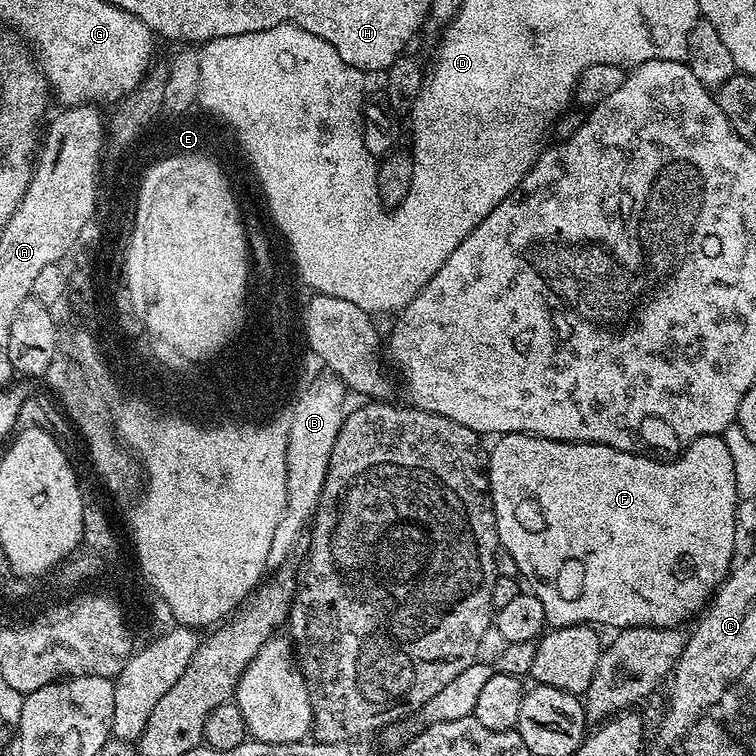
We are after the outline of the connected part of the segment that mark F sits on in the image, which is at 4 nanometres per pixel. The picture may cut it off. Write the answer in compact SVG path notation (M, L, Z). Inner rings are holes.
M510 432L499 437L500 440L492 448L492 453L486 456L486 475L488 477L488 492L490 493L490 507L492 510L492 519L496 530L496 539L499 547L510 554L514 558L519 575L528 579L527 587L533 596L538 598L538 602L542 602L542 610L544 611L544 619L552 628L565 628L571 624L587 624L589 626L601 626L605 624L611 630L619 630L621 628L675 628L683 625L687 616L695 617L711 601L717 588L723 584L724 579L728 577L730 569L733 567L734 559L732 555L736 552L736 536L738 529L736 524L736 505L738 497L736 495L736 487L734 486L734 462L730 459L730 450L726 450L726 442L723 435L703 436L698 438L693 444L687 445L683 449L684 452L677 460L651 460L645 454L637 454L634 452L620 452L616 448L611 448L605 444L574 444L570 440L547 440L541 436L527 436L521 432ZM648 516L676 516L676 520L672 520L672 536L660 536L660 532L664 532L664 528L660 528L660 524L648 524Z

